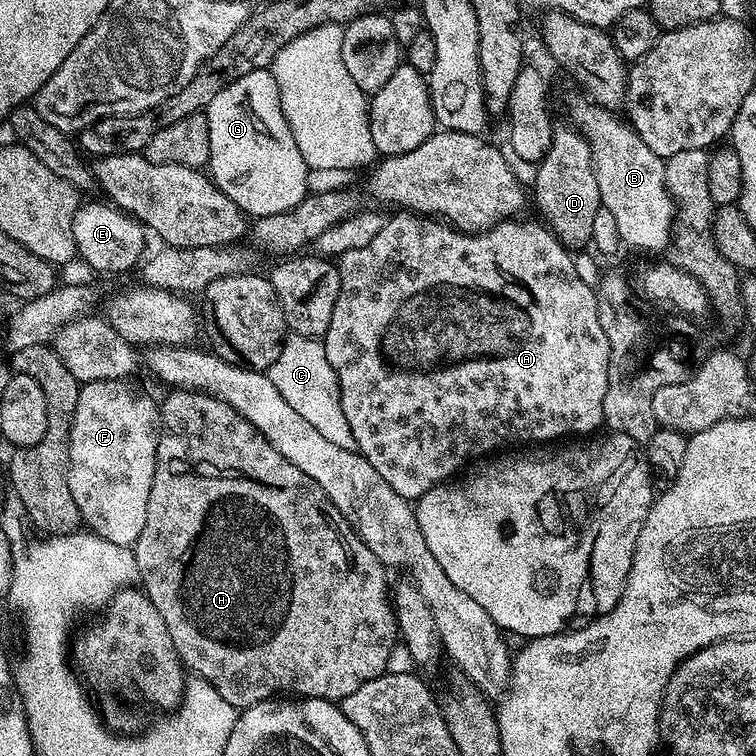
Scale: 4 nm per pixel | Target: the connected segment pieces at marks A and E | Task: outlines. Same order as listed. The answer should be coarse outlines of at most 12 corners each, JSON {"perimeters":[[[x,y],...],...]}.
{"perimeters":[[[407,210],[322,337],[402,499],[604,424],[593,285],[540,222]],[[111,203],[74,214],[79,259],[128,272],[145,259],[146,229]]]}

